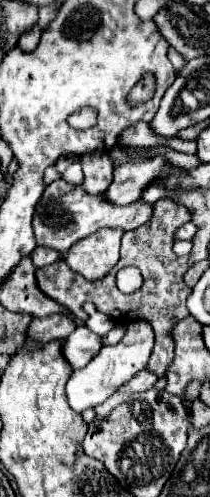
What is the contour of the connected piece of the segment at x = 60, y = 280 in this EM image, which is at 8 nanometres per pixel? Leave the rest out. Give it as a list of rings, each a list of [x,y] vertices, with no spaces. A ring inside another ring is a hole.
[[[161,199],[161,201],[155,203],[155,217],[147,225],[141,225],[139,229],[123,233],[121,259],[117,261],[117,265],[111,269],[111,273],[107,277],[103,277],[99,281],[87,281],[79,273],[71,271],[65,261],[57,261],[53,265],[37,269],[37,285],[49,299],[67,307],[75,317],[79,317],[83,321],[87,319],[87,313],[83,309],[83,305],[87,301],[93,303],[105,315],[109,315],[115,323],[129,323],[129,321],[135,321],[135,319],[149,321],[153,331],[155,331],[155,347],[153,347],[147,369],[151,373],[155,373],[157,377],[163,377],[165,371],[167,371],[167,365],[171,363],[171,357],[173,357],[171,325],[175,325],[179,319],[189,315],[185,303],[187,303],[187,297],[191,295],[191,287],[187,287],[183,283],[185,271],[177,263],[179,257],[171,249],[175,229],[179,229],[179,225],[183,225],[187,221],[189,221],[189,211],[183,205],[177,205],[171,199]],[[129,265],[139,267],[139,271],[143,275],[143,285],[141,285],[139,291],[135,291],[131,295],[125,295],[117,289],[115,275],[117,275],[119,269],[129,267]]]

